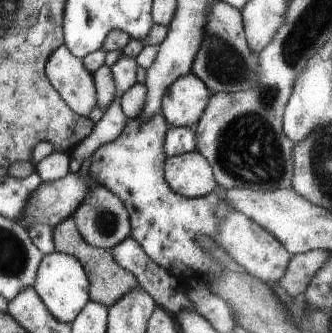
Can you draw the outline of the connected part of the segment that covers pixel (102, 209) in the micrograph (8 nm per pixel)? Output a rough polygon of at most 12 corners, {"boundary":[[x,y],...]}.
{"boundary":[[106,187],[73,213],[94,247],[111,250],[131,235],[129,210]]}

